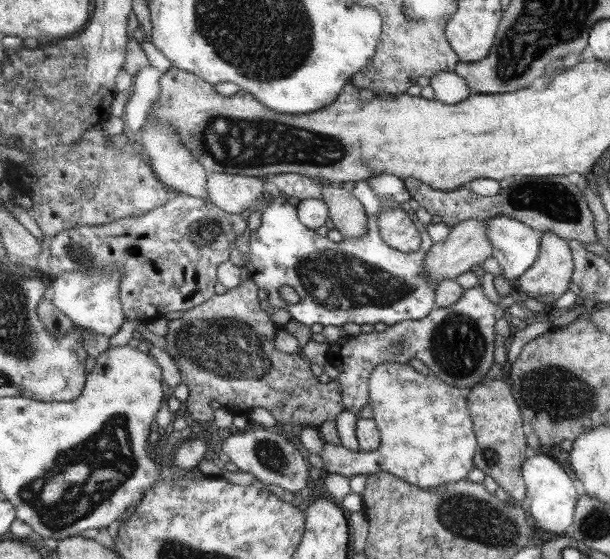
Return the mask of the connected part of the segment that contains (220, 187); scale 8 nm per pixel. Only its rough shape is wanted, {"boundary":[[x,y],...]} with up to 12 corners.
{"boundary":[[207,172],[208,200],[239,214],[261,196],[259,178]]}

